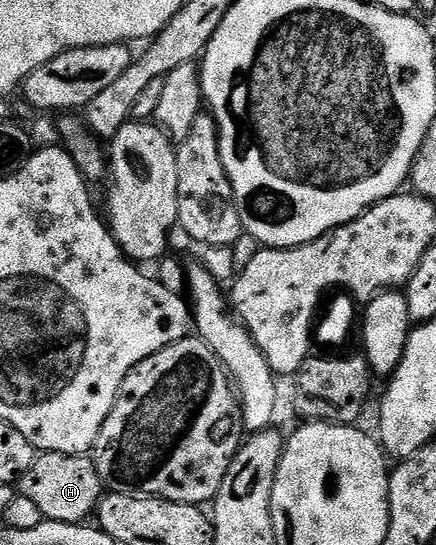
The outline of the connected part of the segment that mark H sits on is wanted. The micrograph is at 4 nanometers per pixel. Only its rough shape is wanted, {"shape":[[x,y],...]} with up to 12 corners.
{"shape":[[41,452],[19,493],[46,520],[94,517],[103,483],[92,457]]}

